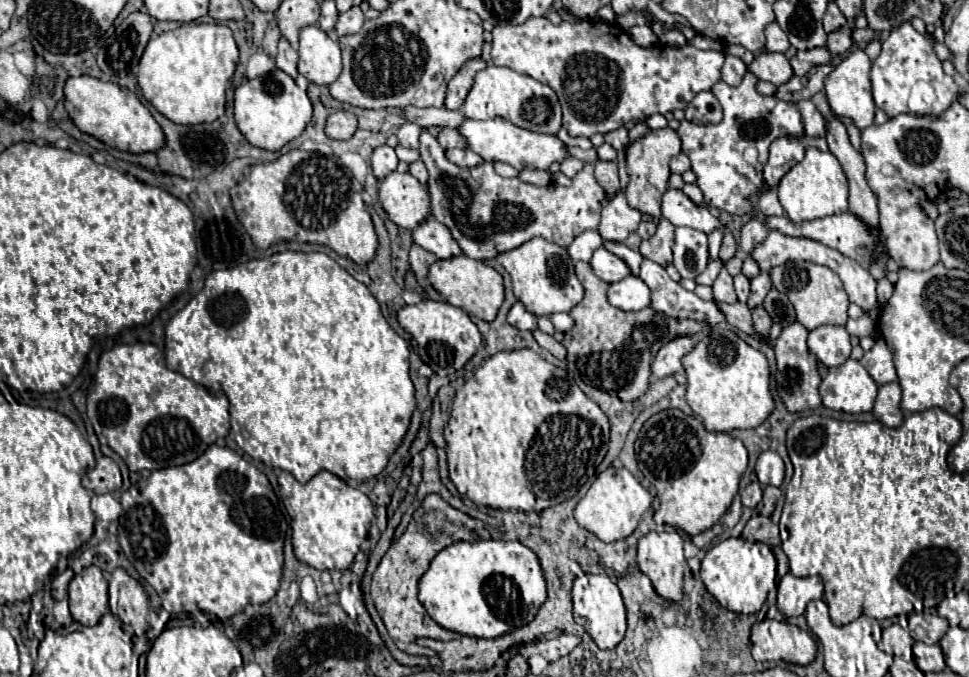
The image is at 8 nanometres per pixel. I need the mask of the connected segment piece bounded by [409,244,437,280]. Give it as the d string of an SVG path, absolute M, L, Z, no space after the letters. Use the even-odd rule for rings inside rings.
M413 244L411 252L409 252L409 262L411 262L411 268L413 268L413 272L415 272L415 276L417 276L419 280L427 278L429 266L431 266L435 260L437 260L435 254L431 254L429 250L423 250L421 246L415 246L415 244Z

